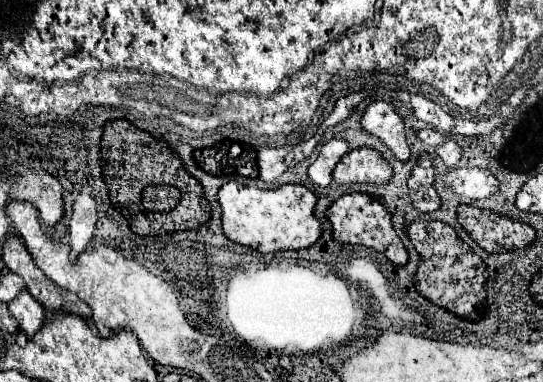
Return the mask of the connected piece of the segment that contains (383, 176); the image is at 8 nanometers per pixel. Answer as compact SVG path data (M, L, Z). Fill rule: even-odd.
M354 149L346 153L332 171L332 179L340 185L352 183L386 183L392 177L390 165L380 157L376 149Z

